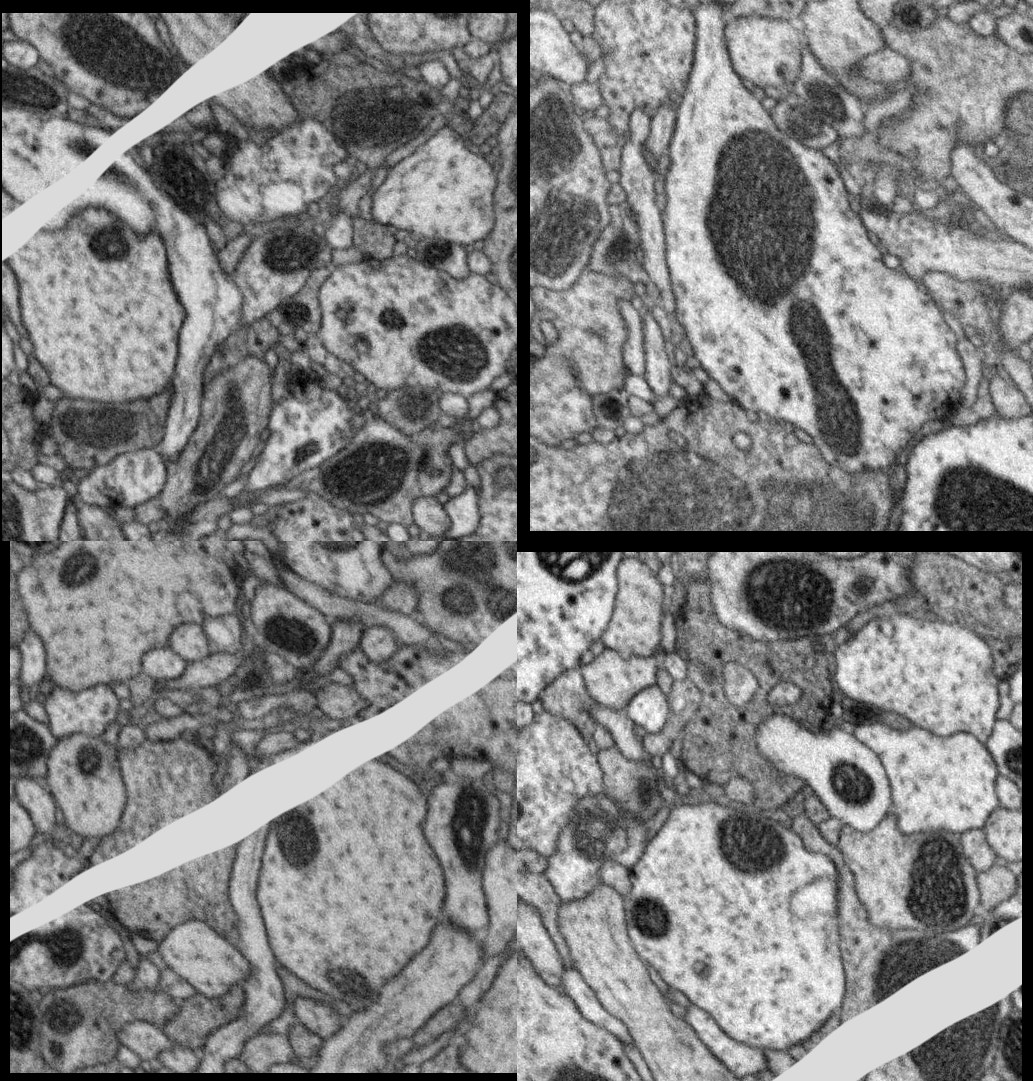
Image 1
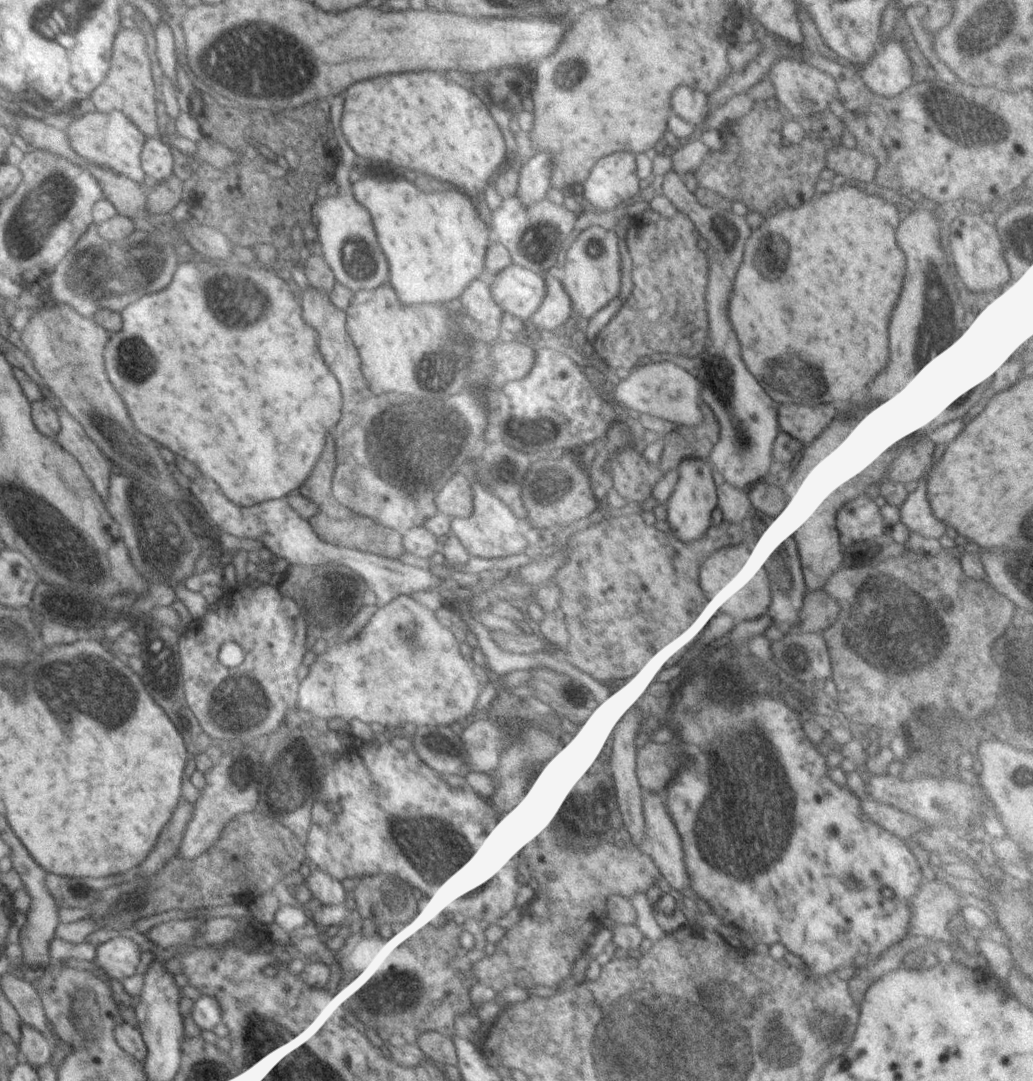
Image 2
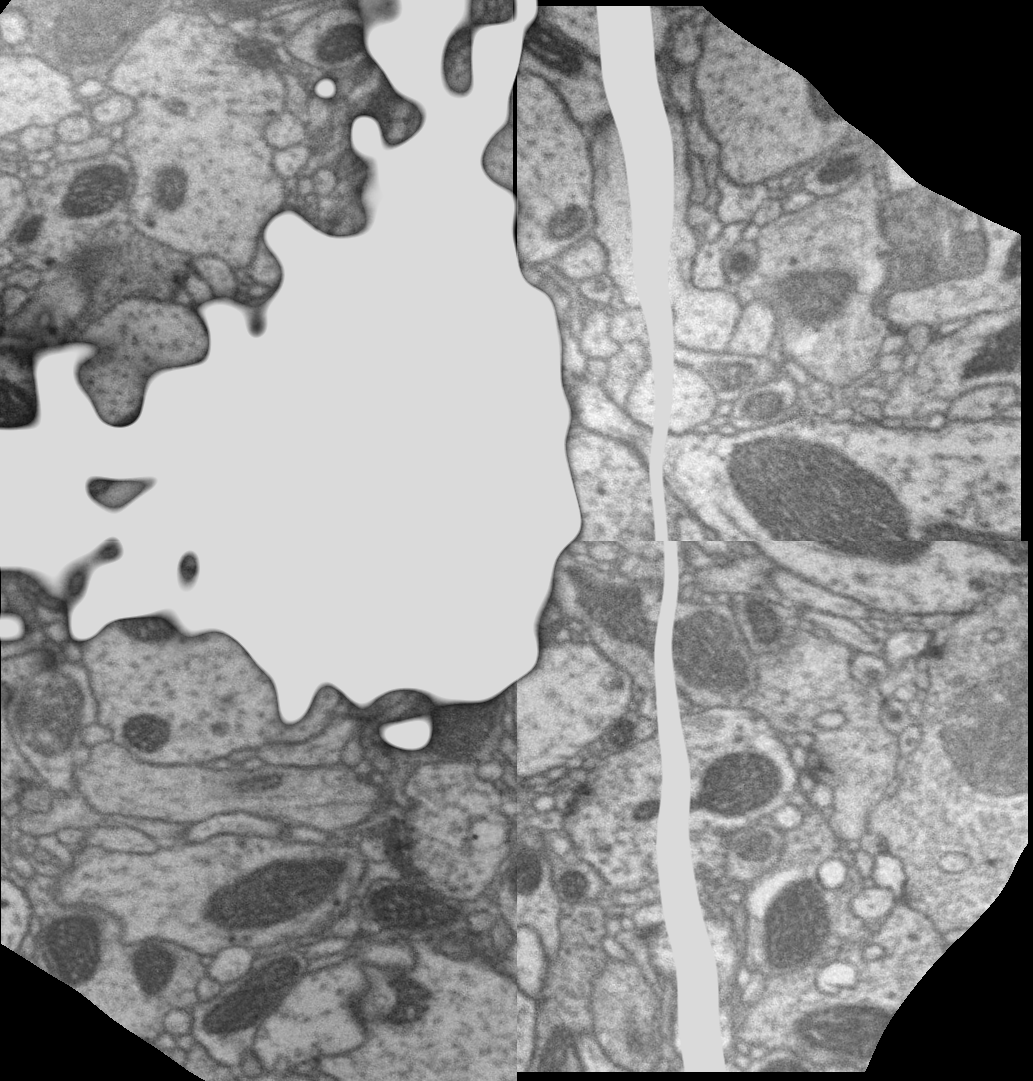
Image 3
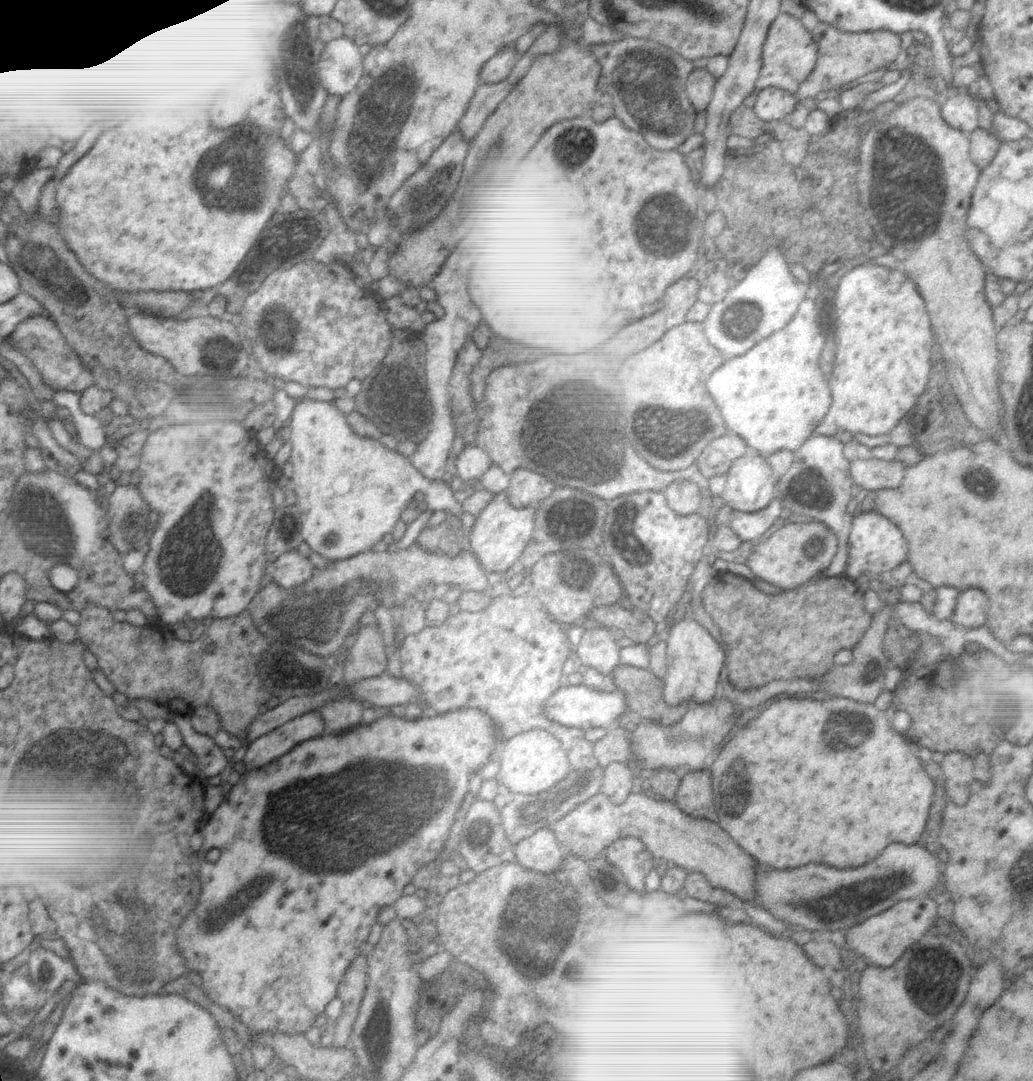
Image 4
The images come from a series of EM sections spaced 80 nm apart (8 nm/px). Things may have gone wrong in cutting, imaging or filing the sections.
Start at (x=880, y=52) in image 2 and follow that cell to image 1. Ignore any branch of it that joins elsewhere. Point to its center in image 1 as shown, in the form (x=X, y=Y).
(x=379, y=644)

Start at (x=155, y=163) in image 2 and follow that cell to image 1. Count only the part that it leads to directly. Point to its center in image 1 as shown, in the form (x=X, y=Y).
(x=650, y=709)

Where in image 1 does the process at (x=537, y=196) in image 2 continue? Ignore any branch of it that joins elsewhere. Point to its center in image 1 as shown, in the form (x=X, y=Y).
(x=33, y=652)

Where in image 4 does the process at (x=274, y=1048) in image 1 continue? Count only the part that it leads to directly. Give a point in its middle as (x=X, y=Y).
(x=615, y=747)

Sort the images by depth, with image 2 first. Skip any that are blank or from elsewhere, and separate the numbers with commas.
2, 4, 3, 1

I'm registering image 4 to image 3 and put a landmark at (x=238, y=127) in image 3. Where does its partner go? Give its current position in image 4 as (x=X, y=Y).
(x=997, y=579)

